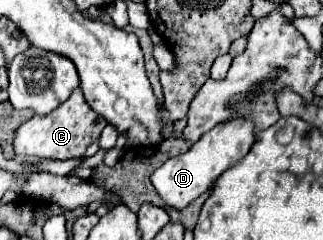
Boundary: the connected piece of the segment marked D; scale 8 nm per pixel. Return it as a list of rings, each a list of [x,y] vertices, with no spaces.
[[[231,119],[219,123],[211,131],[207,131],[197,143],[193,143],[189,151],[181,153],[179,157],[167,159],[151,175],[151,183],[169,207],[185,209],[191,201],[195,201],[199,195],[209,191],[213,183],[221,177],[221,173],[237,165],[249,153],[253,143],[255,143],[255,133],[253,133],[253,123],[249,119]]]

